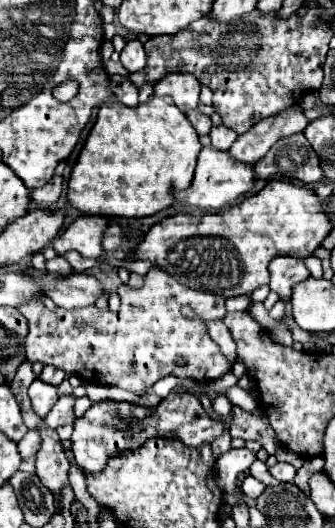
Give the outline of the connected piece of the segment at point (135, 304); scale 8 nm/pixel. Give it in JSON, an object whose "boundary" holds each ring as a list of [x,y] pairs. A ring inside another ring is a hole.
{"boundary":[[[158,269],[146,273],[146,283],[140,289],[128,289],[128,284],[122,285],[117,290],[121,301],[120,315],[110,309],[98,311],[96,307],[49,310],[40,299],[24,303],[20,313],[28,319],[29,326],[26,359],[32,363],[40,361],[44,365],[54,365],[68,375],[78,373],[78,377],[96,385],[112,385],[132,393],[142,393],[166,375],[214,381],[230,371],[230,361],[212,341],[204,325],[206,319],[222,319],[226,313],[226,301],[222,295],[182,287],[172,275]],[[184,303],[196,311],[196,319],[188,321],[182,317],[180,305]],[[178,357],[182,357],[186,365],[178,367]]]}

